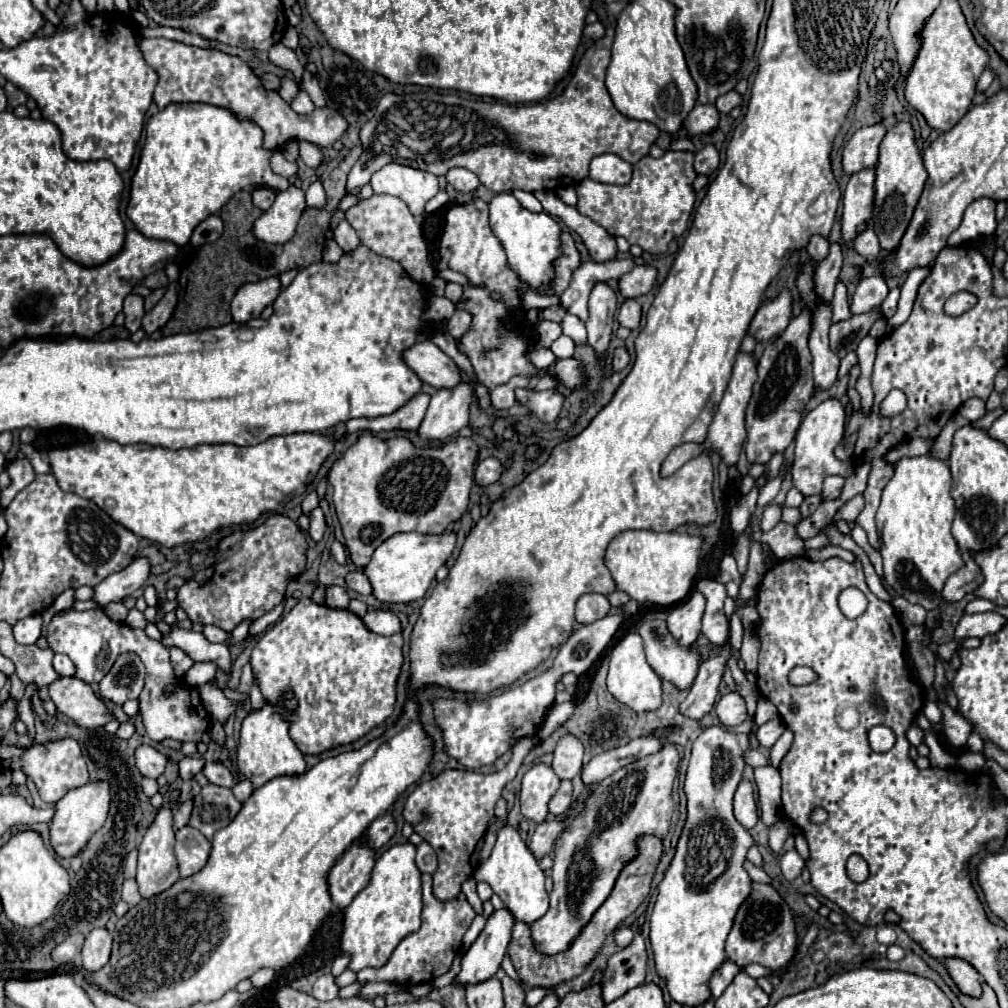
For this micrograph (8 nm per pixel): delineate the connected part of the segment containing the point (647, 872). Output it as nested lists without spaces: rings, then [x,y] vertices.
[[[653,836],[641,838],[641,854],[633,862],[629,862],[629,866],[625,866],[625,870],[619,874],[619,880],[617,880],[611,896],[597,910],[597,914],[593,916],[593,922],[589,922],[589,926],[585,926],[585,930],[577,936],[577,942],[573,942],[573,946],[569,950],[565,950],[565,954],[555,954],[553,958],[545,958],[543,954],[537,954],[537,950],[533,950],[533,942],[529,942],[529,926],[525,926],[523,922],[515,922],[507,954],[511,956],[511,962],[513,962],[515,970],[519,972],[521,982],[527,986],[553,988],[561,982],[567,982],[567,980],[579,976],[585,970],[585,966],[593,960],[593,956],[597,954],[597,950],[601,948],[605,938],[611,932],[615,932],[615,928],[627,916],[631,916],[639,908],[639,904],[647,898],[651,880],[655,876],[659,860],[661,860],[661,854],[663,854],[663,846],[661,846],[659,838],[653,838]]]

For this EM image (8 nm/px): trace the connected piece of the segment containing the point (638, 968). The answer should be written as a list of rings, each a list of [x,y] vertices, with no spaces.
[[[641,934],[635,940],[615,952],[607,960],[607,968],[599,980],[601,984],[601,998],[605,1004],[621,998],[631,988],[637,988],[645,982],[647,974],[647,952],[645,952],[645,938]]]

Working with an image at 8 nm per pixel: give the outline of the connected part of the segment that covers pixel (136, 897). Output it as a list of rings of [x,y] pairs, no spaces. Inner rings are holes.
[[[125,880],[125,882],[123,882],[121,900],[127,902],[129,906],[135,906],[135,904],[141,900],[141,894],[139,894],[139,890],[137,890],[137,882],[135,882],[135,880]]]

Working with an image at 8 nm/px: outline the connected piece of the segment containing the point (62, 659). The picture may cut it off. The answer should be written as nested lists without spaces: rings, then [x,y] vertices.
[[[55,654],[53,656],[53,668],[57,674],[61,676],[73,676],[75,670],[73,670],[73,662],[65,656],[65,654]]]

